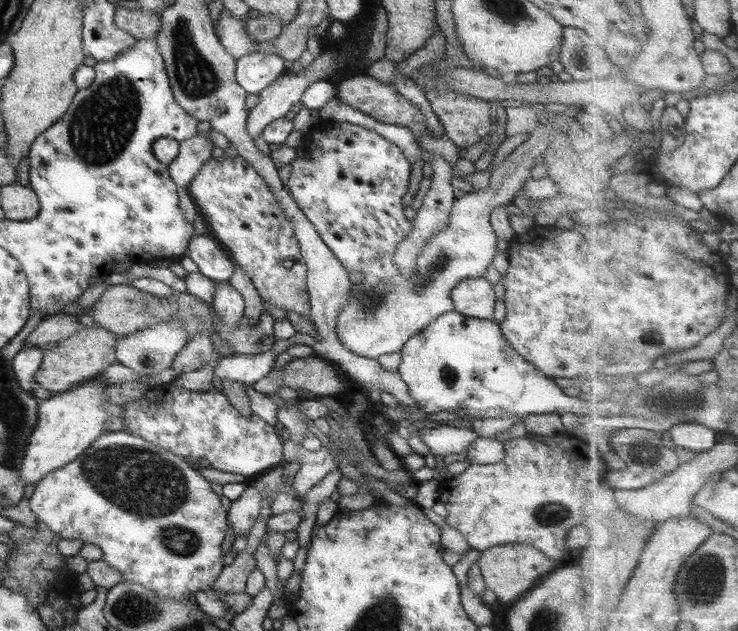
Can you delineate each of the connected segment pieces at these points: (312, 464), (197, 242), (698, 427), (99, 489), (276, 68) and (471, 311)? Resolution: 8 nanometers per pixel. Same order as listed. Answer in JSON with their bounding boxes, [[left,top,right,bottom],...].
[[282,437,338,502],[187,235,237,282],[670,422,720,453],[29,430,227,603],[235,53,286,94],[450,277,497,319]]

